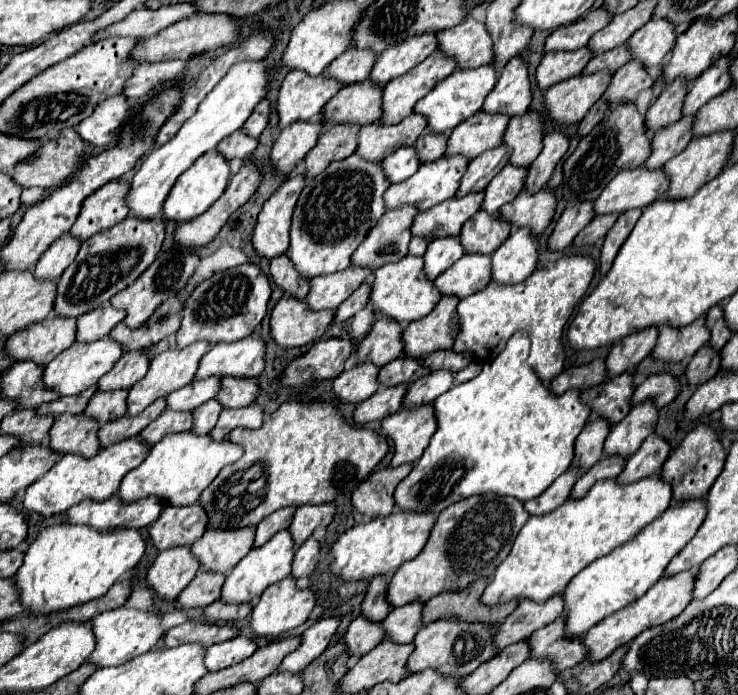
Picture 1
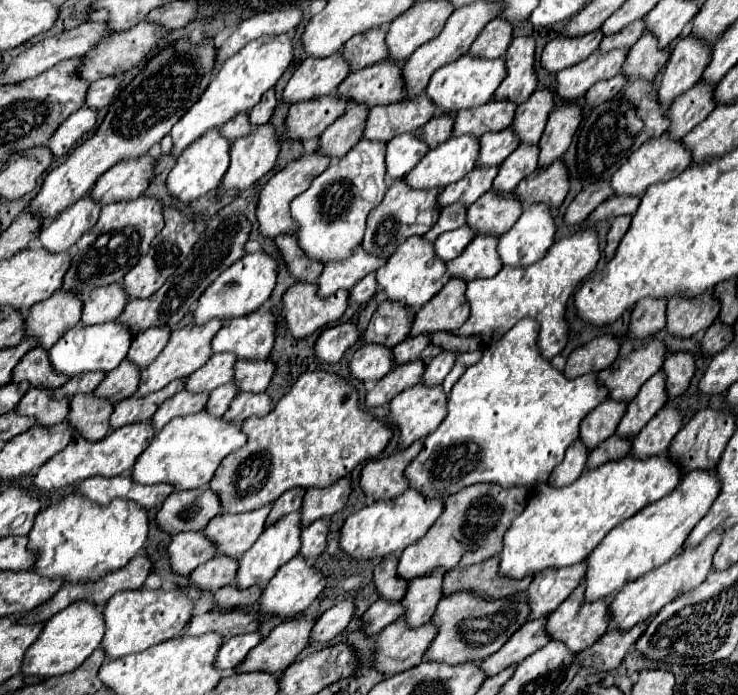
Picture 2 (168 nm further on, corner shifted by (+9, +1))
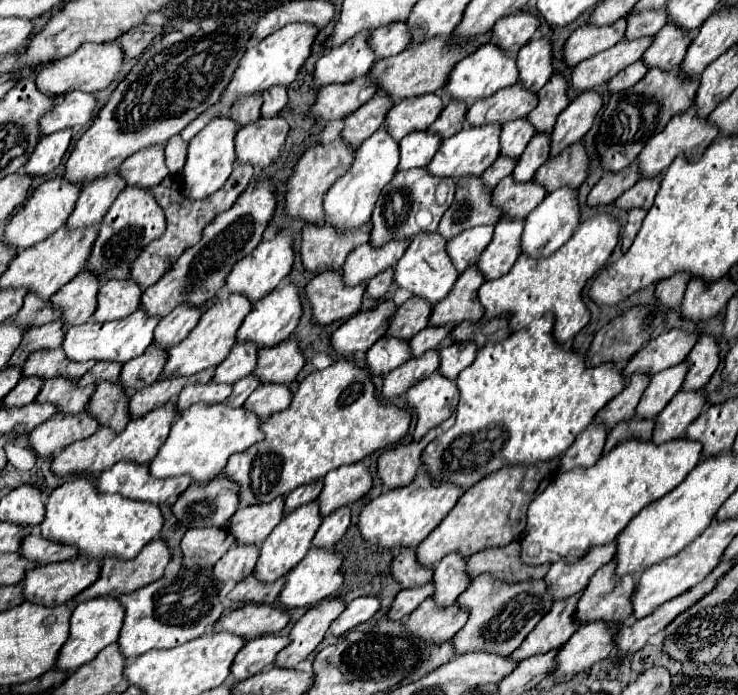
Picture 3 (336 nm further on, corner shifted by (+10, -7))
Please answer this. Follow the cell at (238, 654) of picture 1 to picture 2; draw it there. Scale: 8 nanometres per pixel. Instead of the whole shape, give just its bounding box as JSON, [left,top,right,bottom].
[214,633,262,671]

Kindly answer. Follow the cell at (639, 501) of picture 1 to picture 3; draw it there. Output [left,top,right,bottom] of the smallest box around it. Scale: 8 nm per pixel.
[521,437,703,565]

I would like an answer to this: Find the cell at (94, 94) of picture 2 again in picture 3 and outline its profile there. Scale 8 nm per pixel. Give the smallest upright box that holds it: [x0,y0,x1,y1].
[39,91,95,137]

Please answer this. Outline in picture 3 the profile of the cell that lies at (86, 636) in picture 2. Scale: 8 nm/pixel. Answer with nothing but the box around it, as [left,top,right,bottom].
[55,597,123,671]

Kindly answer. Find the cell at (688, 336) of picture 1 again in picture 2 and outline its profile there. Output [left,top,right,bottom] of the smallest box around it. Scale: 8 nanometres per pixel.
[666,295,718,339]

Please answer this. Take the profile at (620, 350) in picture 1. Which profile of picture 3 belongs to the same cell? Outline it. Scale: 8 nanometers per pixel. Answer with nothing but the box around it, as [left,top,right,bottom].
[655,271,691,307]

